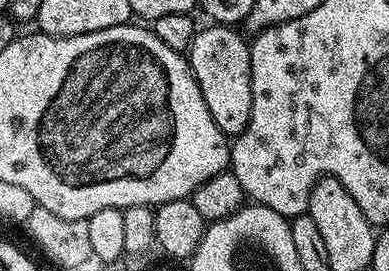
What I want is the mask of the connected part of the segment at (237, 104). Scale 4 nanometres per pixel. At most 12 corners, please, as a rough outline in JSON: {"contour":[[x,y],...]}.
{"contour":[[198,28],[187,60],[211,119],[238,137],[251,119],[250,42]]}

